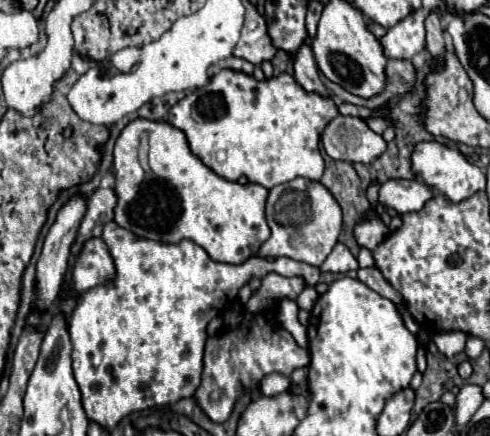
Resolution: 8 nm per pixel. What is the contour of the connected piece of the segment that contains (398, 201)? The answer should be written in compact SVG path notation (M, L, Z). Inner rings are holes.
M388 179L378 189L378 203L398 211L400 215L408 211L418 211L432 197L432 191L424 187L418 179Z

